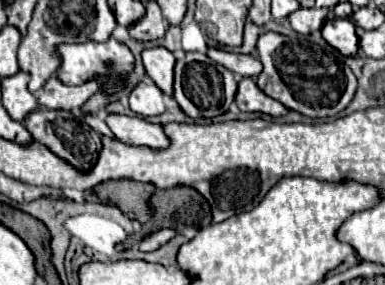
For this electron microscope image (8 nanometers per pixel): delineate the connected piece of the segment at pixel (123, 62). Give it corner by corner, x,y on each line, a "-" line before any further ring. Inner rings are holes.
113,35
109,37
109,41
103,41
103,43
97,43
97,41
85,41
85,43
79,43
79,45
57,45
57,53
61,57
61,65
59,69
55,71
57,79
65,85
81,85
89,79
95,79
95,77
103,77
101,81
101,87
105,89
107,95
113,95
117,91
123,89
123,81
125,77
133,71
133,65
135,65
135,57
133,53
129,51
127,45
119,43
-
109,81
117,81
115,85
107,87

